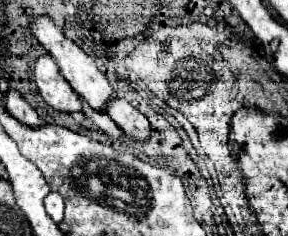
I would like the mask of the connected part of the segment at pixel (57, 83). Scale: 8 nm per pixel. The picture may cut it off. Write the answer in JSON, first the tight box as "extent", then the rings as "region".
{"extent":[36,55,82,113],"region":[[[44,55],[36,61],[36,79],[40,83],[40,95],[50,107],[66,113],[82,111],[82,101],[66,83],[66,79],[62,79],[60,69],[50,55]]]}

